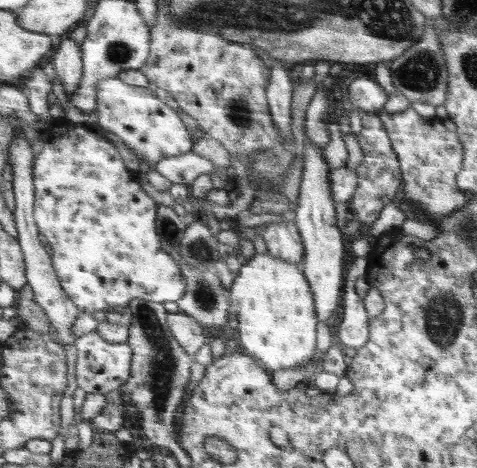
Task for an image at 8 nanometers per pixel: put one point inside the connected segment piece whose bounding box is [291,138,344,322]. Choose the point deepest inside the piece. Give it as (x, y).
(323, 264)

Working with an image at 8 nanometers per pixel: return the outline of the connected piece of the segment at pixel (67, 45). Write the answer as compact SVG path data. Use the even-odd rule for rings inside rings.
M63 37L59 40L58 48L54 58L55 69L66 90L67 96L71 99L78 94L78 88L82 86L85 75L84 49L83 45L76 40Z

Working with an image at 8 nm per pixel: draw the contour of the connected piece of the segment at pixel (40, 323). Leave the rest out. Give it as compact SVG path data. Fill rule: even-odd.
M29 284L19 290L16 307L27 326L40 332L51 332L52 322L46 309L37 301L35 290Z

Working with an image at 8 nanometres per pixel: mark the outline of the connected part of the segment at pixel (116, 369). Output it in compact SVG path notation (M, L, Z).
M90 331L80 337L75 346L78 350L77 383L88 394L108 394L108 392L120 390L133 377L132 369L135 350L128 342L110 342L100 334L100 331Z

